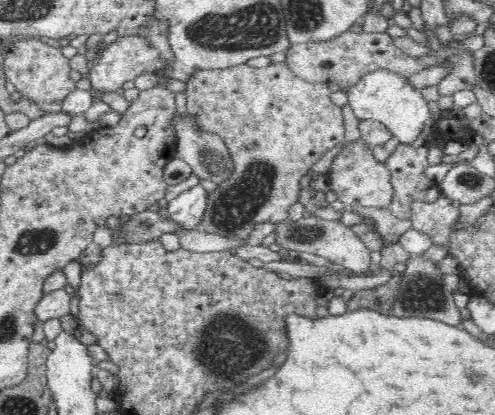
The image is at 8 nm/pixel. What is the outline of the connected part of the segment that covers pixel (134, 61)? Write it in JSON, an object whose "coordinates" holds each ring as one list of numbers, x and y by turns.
{"coordinates":[[118,38,113,40,111,44,104,48,100,58,95,60,89,67,90,82,89,86,84,86,89,92,93,104,98,104,98,101,105,94,116,92,122,87,125,81,133,80,135,76,139,76,141,71,149,71,155,65,161,65,156,59,156,52,147,46,142,40,137,38]]}

